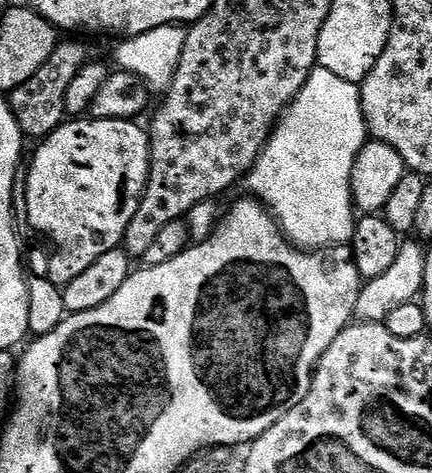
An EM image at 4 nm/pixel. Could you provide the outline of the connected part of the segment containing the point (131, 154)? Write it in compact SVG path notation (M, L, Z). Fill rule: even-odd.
M79 117L64 122L36 146L39 148L26 168L28 213L25 219L59 250L45 275L61 289L73 277L85 273L101 253L116 250L123 242L125 229L129 229L129 221L133 221L133 213L137 213L151 168L151 141L148 132L137 124L130 119Z

